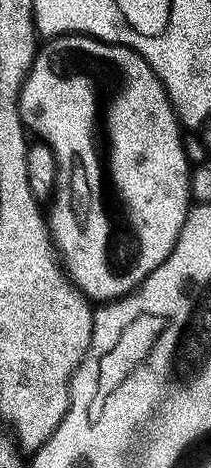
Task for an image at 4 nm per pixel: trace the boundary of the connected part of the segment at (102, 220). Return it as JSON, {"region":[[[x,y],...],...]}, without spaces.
{"region":[[[73,35],[54,37],[50,39],[50,42],[48,40],[45,42],[37,62],[34,78],[30,80],[30,89],[26,92],[25,120],[39,129],[37,132],[45,138],[54,152],[54,178],[50,183],[56,183],[56,179],[74,179],[74,187],[70,191],[54,191],[53,187],[49,186],[43,196],[38,211],[38,221],[42,225],[42,239],[46,243],[47,253],[50,254],[59,280],[73,298],[90,311],[114,308],[135,297],[142,289],[142,284],[152,275],[152,271],[156,271],[156,267],[160,267],[160,263],[164,263],[168,255],[174,253],[176,243],[182,234],[182,224],[186,221],[188,202],[184,180],[184,160],[182,161],[182,153],[178,150],[178,141],[174,138],[176,125],[172,120],[170,104],[154,76],[148,71],[148,67],[140,63],[135,53],[129,53],[121,45],[109,45],[91,37]]]}

